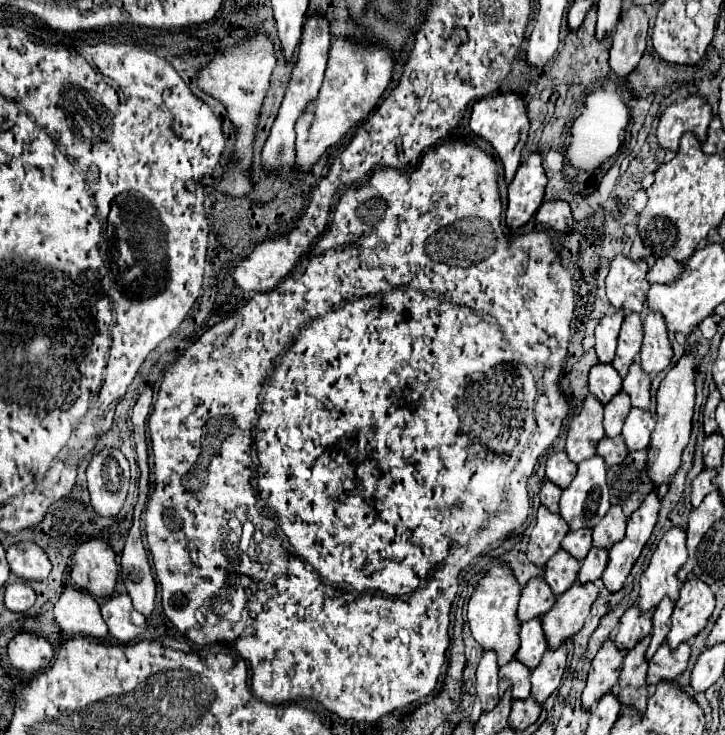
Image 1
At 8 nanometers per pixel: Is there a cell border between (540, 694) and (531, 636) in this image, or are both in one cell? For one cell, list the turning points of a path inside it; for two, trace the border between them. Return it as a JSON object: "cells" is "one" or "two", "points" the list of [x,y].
{"cells":"two","points":[[531,672],[540,664],[540,661],[542,660],[542,657],[544,656],[544,653],[547,650]]}

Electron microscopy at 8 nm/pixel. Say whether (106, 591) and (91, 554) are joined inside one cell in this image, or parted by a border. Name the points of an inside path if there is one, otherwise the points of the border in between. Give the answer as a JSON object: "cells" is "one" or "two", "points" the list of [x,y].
{"cells":"one","points":[[103,568]]}

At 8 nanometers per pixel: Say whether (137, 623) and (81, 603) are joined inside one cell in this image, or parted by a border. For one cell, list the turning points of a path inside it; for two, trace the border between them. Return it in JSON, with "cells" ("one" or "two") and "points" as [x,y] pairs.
{"cells":"two","points":[[100,601],[101,614],[104,618],[104,621],[106,622],[106,625],[108,626],[109,637]]}

